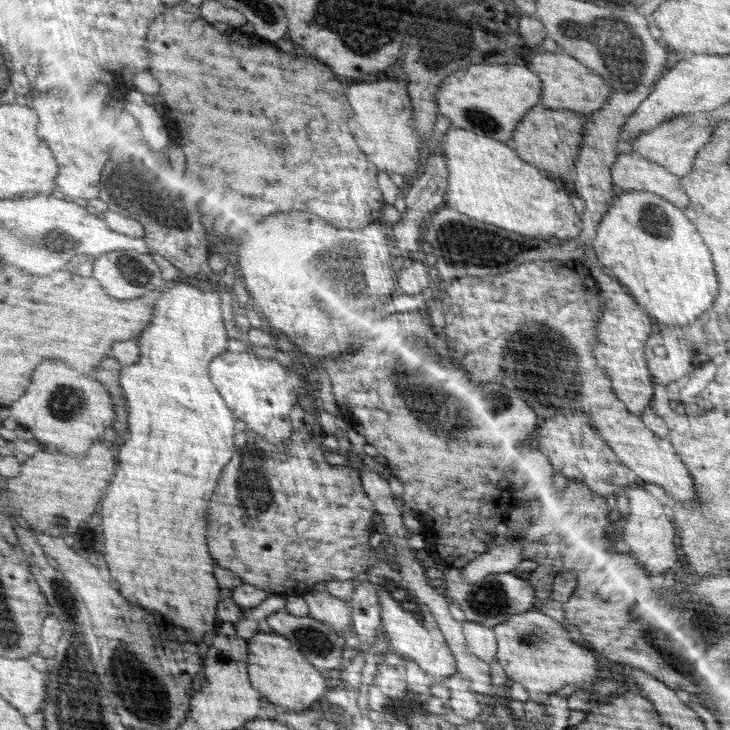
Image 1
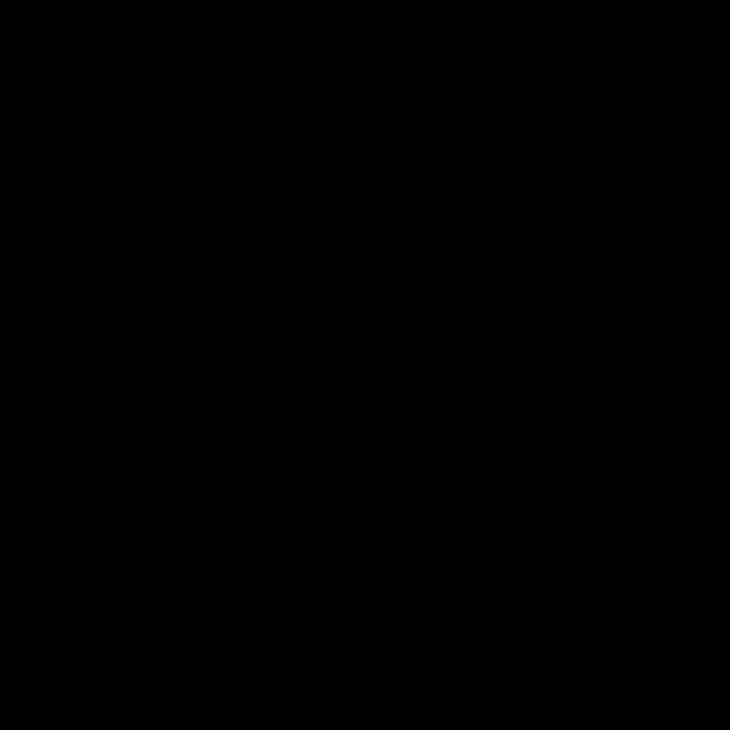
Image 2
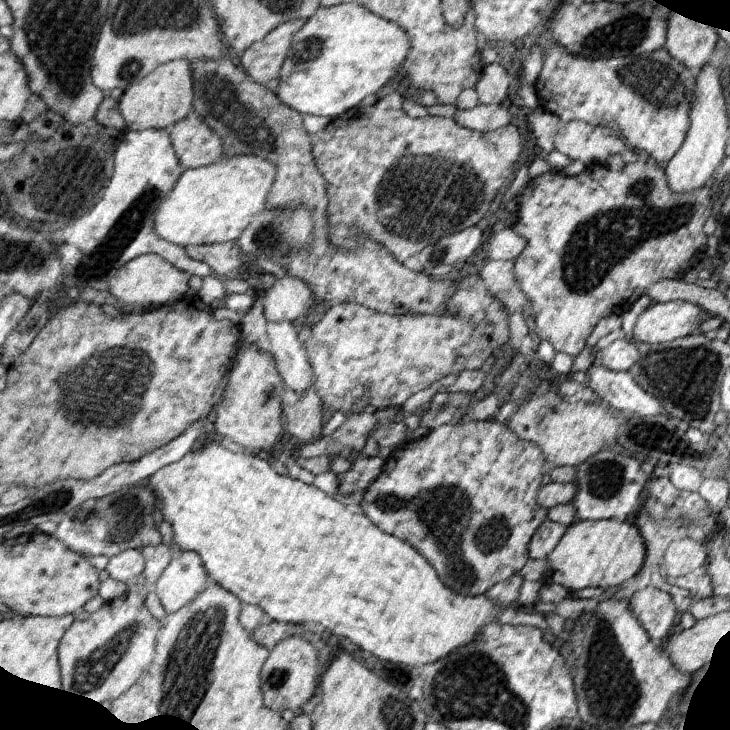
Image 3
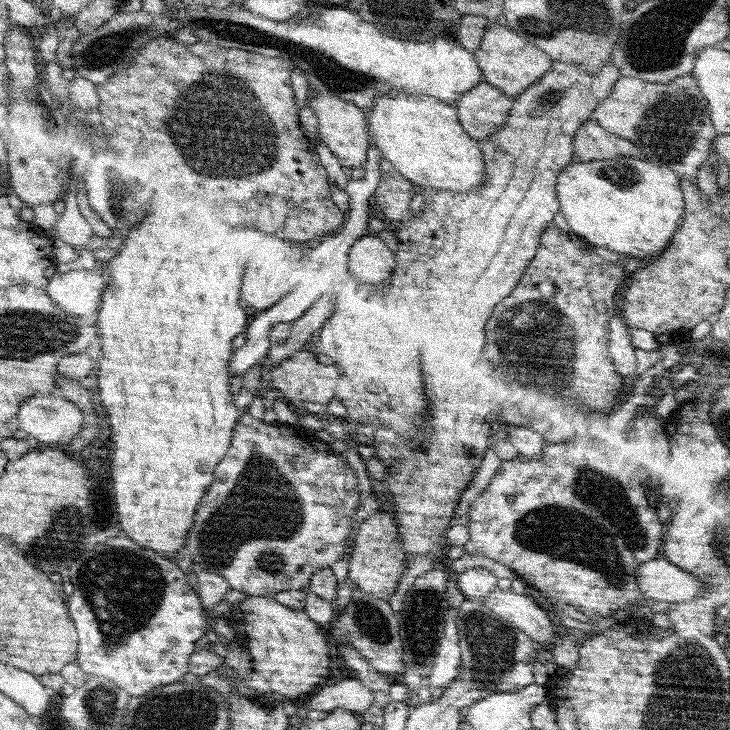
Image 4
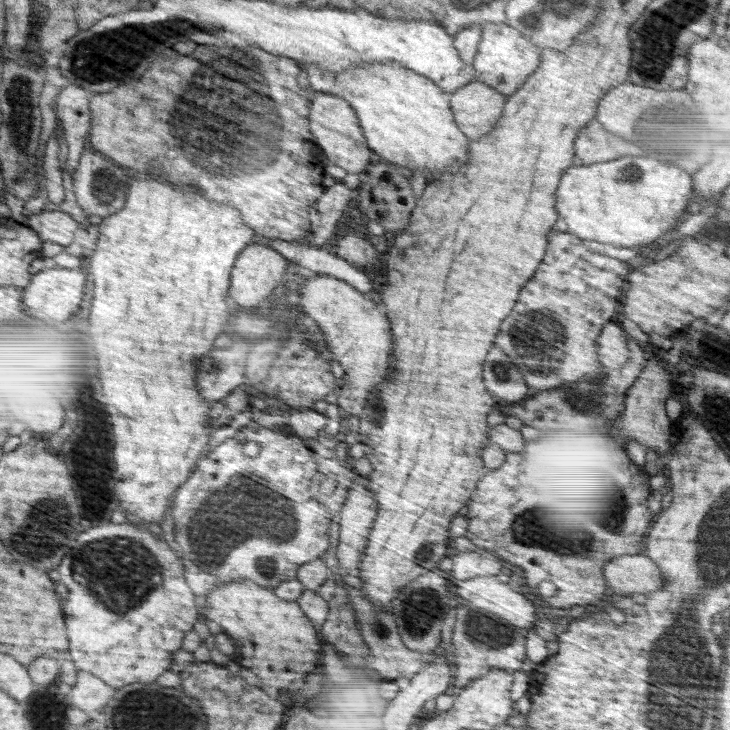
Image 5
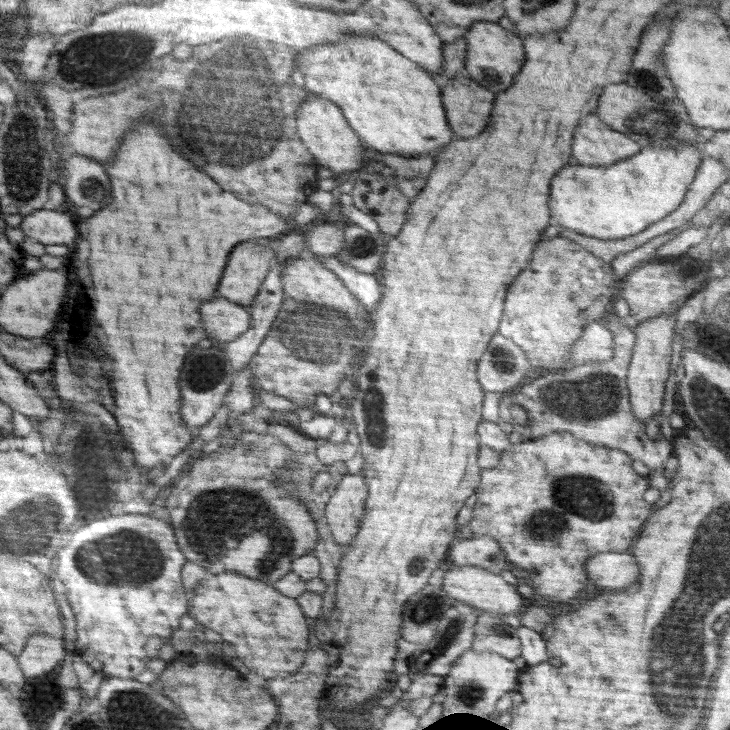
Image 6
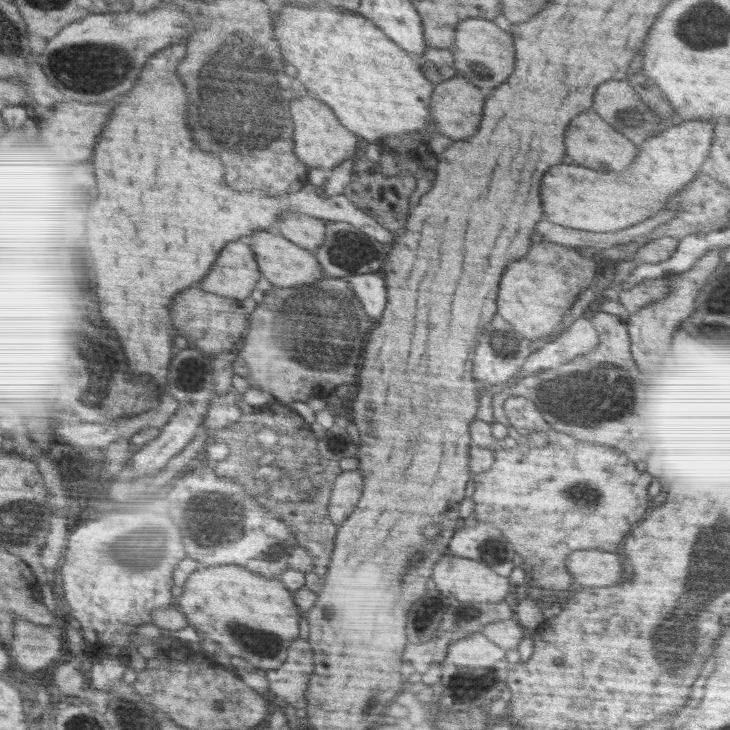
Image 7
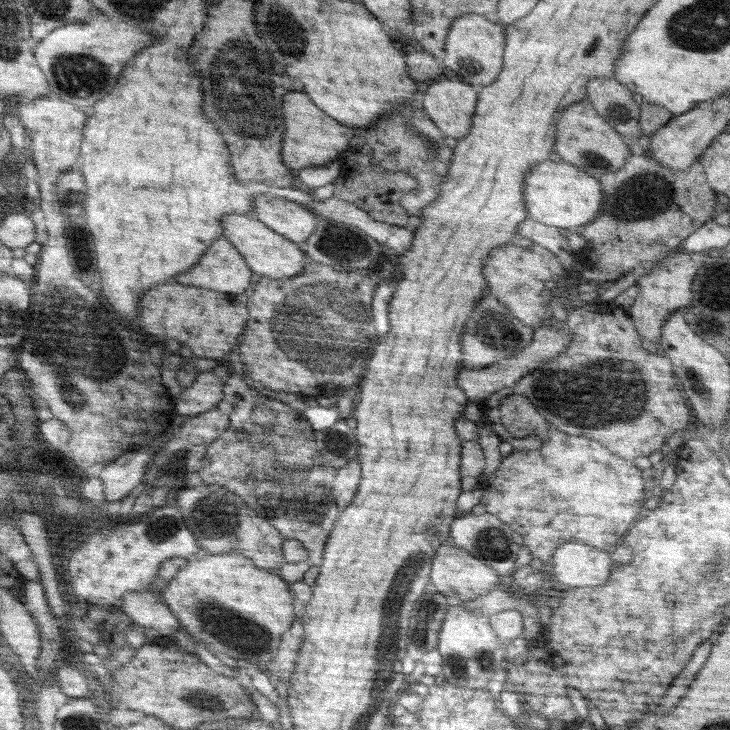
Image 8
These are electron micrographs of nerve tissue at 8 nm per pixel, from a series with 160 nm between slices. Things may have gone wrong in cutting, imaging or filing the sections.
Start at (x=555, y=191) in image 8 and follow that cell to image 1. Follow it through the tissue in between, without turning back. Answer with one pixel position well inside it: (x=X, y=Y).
(x=650, y=246)

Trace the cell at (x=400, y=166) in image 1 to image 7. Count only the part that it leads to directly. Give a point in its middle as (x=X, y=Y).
(x=321, y=140)

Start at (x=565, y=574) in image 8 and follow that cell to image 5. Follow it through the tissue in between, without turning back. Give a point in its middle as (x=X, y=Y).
(x=637, y=574)

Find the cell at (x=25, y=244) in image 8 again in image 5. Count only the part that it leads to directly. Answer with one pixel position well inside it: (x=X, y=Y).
(x=56, y=226)

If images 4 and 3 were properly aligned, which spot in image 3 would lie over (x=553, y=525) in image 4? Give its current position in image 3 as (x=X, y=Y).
(x=583, y=263)

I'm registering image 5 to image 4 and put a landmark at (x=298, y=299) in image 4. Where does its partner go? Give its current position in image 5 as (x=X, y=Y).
(x=292, y=298)

